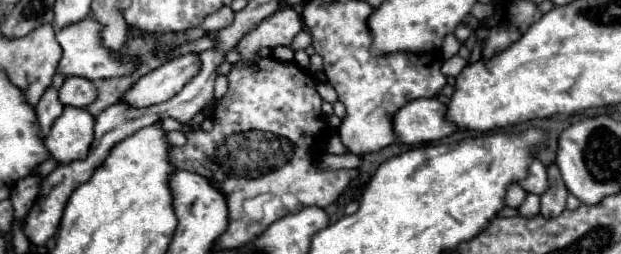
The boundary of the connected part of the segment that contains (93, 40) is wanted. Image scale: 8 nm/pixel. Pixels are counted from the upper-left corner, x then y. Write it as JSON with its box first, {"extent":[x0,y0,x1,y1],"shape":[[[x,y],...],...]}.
{"extent":[57,18,139,80],"shape":[[[85,18],[73,26],[65,26],[57,30],[57,42],[63,48],[63,58],[59,62],[59,72],[63,76],[83,76],[89,80],[107,80],[107,78],[119,78],[129,76],[137,70],[139,62],[135,56],[117,56],[115,50],[103,46],[101,42],[101,24],[95,18]]]}

